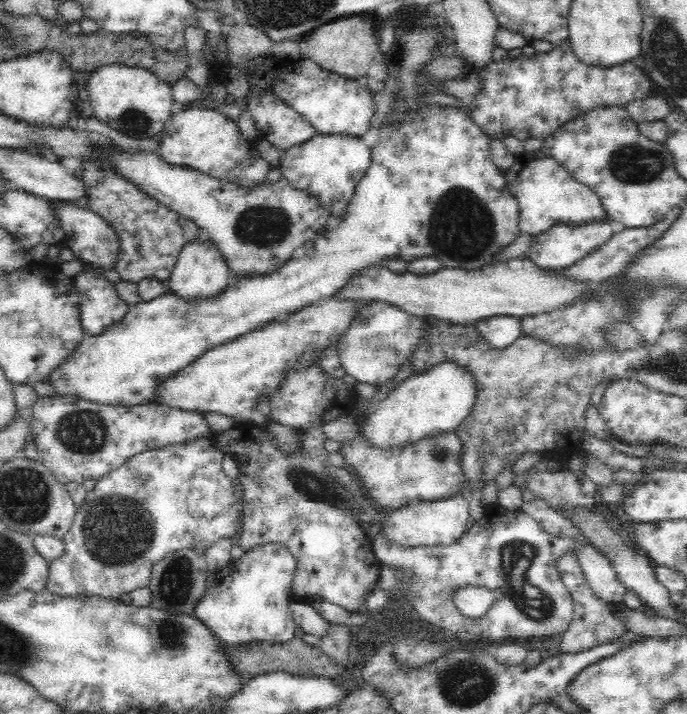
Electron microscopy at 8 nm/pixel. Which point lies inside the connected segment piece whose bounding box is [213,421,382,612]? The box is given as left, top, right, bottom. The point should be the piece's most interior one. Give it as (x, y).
(290, 499)

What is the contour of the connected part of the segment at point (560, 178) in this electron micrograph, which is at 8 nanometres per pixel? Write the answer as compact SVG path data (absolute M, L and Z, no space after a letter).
M544 148L524 162L522 158L515 158L513 165L503 175L508 190L516 197L520 209L518 227L524 234L535 237L555 224L579 225L608 219L600 197L591 188L577 181Z

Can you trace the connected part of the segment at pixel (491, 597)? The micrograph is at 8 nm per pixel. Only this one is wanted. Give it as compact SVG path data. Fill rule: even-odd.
M482 586L459 587L454 594L453 604L464 616L478 618L484 616L500 596L502 592L490 591Z

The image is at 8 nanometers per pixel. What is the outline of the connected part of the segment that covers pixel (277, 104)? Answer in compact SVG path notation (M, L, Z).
M264 92L248 99L248 112L258 131L258 139L266 139L282 152L300 146L316 135L314 127L276 95Z

